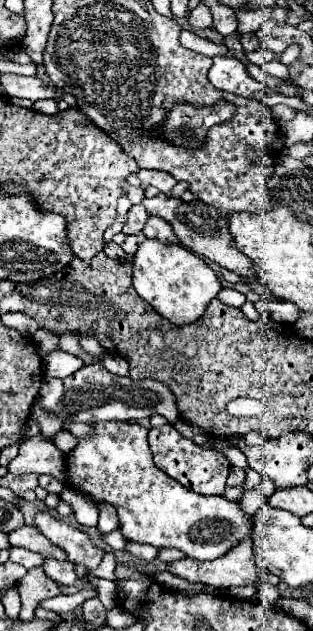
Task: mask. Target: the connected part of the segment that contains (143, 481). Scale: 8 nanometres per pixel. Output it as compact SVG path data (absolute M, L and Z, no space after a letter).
M100 421L90 423L90 427L94 433L78 439L78 445L66 455L64 483L94 503L110 503L118 513L120 531L128 541L174 547L190 559L212 561L252 533L254 517L246 517L238 501L192 493L156 469L148 447L148 429L142 425Z

